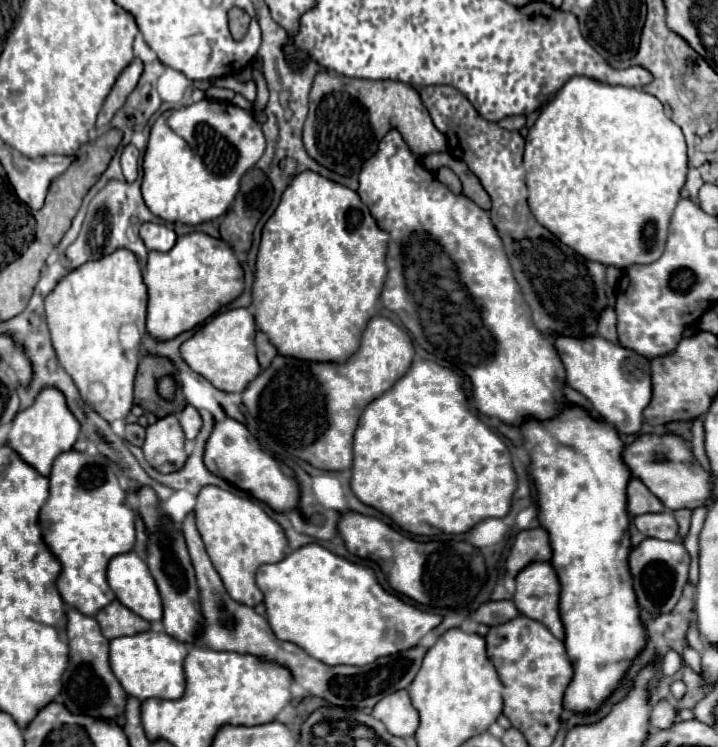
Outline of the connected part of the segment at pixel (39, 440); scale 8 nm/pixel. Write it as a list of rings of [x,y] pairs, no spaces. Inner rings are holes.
[[[45,387],[35,397],[33,405],[29,405],[27,409],[23,409],[15,415],[15,419],[11,423],[7,445],[13,451],[17,451],[23,457],[23,461],[27,461],[31,467],[35,467],[41,475],[47,477],[47,473],[51,473],[51,461],[59,453],[71,449],[75,445],[79,433],[81,433],[81,423],[69,411],[65,393],[59,391],[57,387]],[[25,437],[33,437],[33,439],[25,439]]]

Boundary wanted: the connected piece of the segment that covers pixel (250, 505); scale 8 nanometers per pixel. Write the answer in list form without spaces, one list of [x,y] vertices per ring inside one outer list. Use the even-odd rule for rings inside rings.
[[[207,485],[199,491],[195,521],[211,563],[221,575],[227,593],[247,607],[255,607],[257,603],[261,603],[263,593],[255,583],[255,573],[259,565],[275,563],[285,557],[287,537],[283,527],[275,519],[271,519],[255,499],[241,497],[233,491],[223,491],[215,485]]]

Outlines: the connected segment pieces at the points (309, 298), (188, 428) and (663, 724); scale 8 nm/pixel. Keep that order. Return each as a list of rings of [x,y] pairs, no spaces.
[[[301,171],[297,173],[285,187],[281,195],[281,203],[277,205],[275,213],[267,219],[261,231],[261,243],[259,243],[259,253],[257,253],[257,263],[255,263],[255,281],[253,281],[253,307],[255,307],[255,323],[263,333],[275,341],[275,347],[279,353],[287,353],[287,357],[299,357],[303,361],[345,361],[355,353],[359,347],[359,337],[367,325],[367,321],[377,313],[377,299],[385,283],[387,267],[385,267],[385,253],[387,253],[387,241],[389,233],[383,231],[377,221],[371,217],[367,205],[359,199],[359,195],[353,189],[347,189],[345,185],[339,185],[315,171]]]
[[[187,405],[181,413],[179,413],[179,423],[183,427],[183,433],[185,433],[185,439],[195,439],[199,429],[201,429],[201,417],[197,413],[195,407]]]
[[[659,701],[657,705],[653,705],[651,709],[651,727],[655,729],[669,729],[677,719],[677,711],[667,703],[667,701]]]

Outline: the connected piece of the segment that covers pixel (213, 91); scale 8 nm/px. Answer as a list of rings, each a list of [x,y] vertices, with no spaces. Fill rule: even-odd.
[[[211,87],[207,91],[207,97],[209,99],[215,99],[215,101],[231,101],[235,97],[235,91],[231,89],[217,89],[217,87]]]

